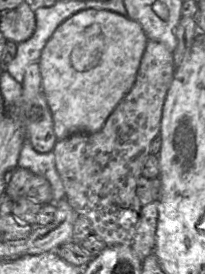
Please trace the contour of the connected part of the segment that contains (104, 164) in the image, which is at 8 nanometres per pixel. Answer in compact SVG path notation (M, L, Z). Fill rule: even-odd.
M148 40L142 55L134 85L117 104L102 129L95 133L76 133L57 140L53 148L58 174L62 180L65 197L71 207L91 223L93 233L108 246L132 245L140 218L141 204L136 195L137 181L149 156L153 139L161 129L164 102L174 77L173 53L156 40Z

